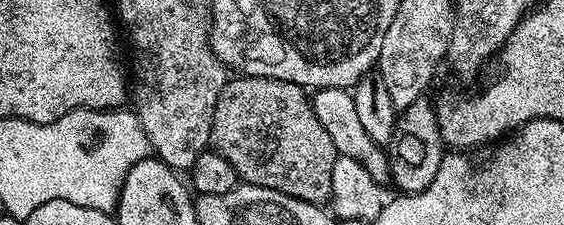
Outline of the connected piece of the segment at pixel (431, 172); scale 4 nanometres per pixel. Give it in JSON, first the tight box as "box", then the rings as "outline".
{"box":[387,97,447,194],"outline":[[[428,97],[415,100],[407,109],[397,116],[397,127],[393,133],[393,141],[387,147],[389,155],[389,177],[392,185],[398,186],[401,194],[418,194],[423,192],[435,180],[439,172],[439,164],[447,150],[441,140],[441,129],[437,119],[436,105]]]}

